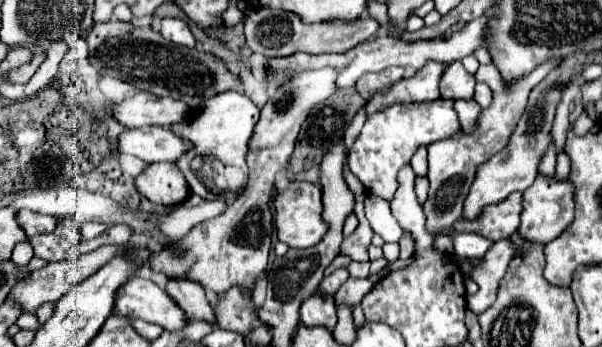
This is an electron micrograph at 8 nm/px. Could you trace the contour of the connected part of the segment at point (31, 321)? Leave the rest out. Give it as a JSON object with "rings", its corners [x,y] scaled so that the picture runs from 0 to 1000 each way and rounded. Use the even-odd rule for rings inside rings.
{"rings":[[[42,899],[42,905],[32,911],[28,939],[32,939],[35,951],[61,951],[61,945],[65,945],[65,928],[61,928],[61,911],[58,911],[58,905]]]}

